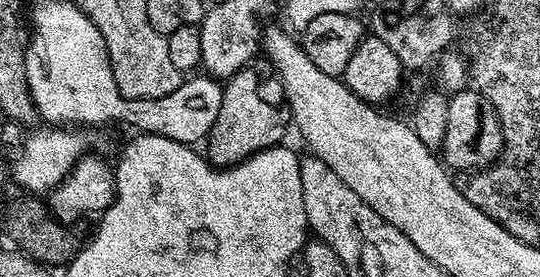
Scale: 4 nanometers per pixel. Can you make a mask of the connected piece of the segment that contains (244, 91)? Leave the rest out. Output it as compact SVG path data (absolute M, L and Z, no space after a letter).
M249 62L234 77L227 79L223 87L222 108L206 139L206 157L213 166L237 166L242 160L285 141L284 133L290 130L288 101L284 99L280 77L271 62Z

